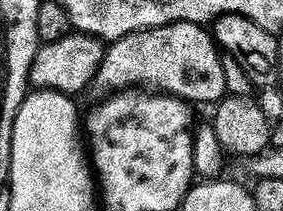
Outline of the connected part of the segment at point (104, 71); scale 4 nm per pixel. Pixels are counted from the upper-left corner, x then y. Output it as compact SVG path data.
M183 20L136 30L132 34L124 34L118 40L109 41L105 45L102 61L94 74L92 84L94 88L106 88L102 90L107 93L119 90L153 90L179 96L182 100L193 102L195 105L198 103L210 106L227 95L220 49L215 44L213 35L203 25Z

